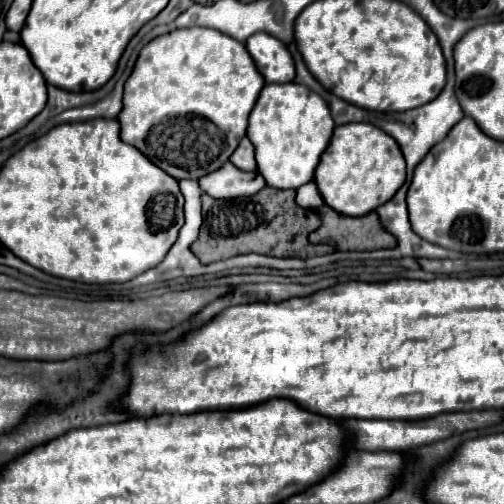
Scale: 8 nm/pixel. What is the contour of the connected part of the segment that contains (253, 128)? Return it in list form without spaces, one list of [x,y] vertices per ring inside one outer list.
[[[266,84],[250,114],[248,138],[256,148],[256,162],[272,188],[298,188],[314,180],[316,166],[334,132],[328,104],[302,84]]]

